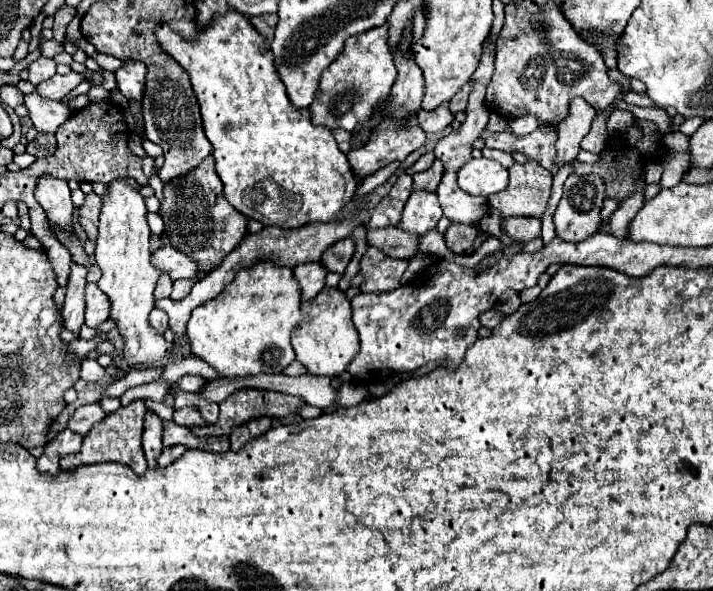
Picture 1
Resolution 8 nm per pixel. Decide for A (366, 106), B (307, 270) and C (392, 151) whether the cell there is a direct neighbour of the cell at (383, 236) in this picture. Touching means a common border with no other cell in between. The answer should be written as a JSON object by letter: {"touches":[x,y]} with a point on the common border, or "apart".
{"A":"apart","B":"apart","C":"apart"}

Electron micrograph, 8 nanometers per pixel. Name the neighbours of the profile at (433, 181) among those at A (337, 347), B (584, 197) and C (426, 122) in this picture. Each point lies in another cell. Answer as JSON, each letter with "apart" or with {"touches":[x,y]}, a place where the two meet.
{"A":"apart","B":"apart","C":"apart"}

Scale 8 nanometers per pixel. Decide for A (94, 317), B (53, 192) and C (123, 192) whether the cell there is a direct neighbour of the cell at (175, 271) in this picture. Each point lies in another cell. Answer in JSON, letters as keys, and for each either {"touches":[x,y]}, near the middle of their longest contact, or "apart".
{"A":"apart","B":"apart","C":{"touches":[154,265]}}

